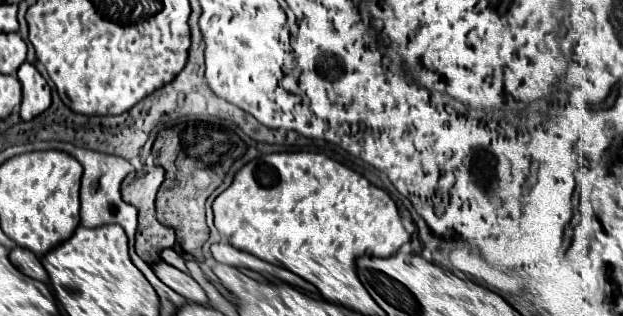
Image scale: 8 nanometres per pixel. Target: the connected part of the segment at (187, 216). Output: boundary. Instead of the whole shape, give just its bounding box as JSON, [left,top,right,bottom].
[153,122,245,260]

